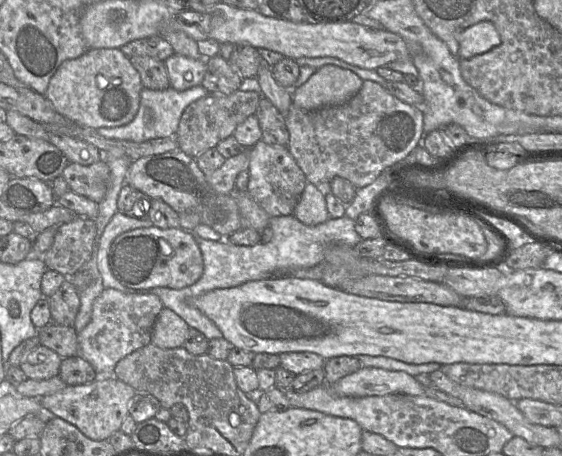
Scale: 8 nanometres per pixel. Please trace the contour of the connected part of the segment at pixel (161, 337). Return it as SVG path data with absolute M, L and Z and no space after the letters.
M163 307L152 329L151 343L162 349L182 347L190 326L173 310Z

